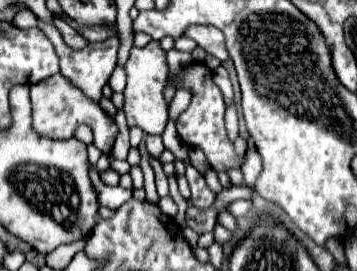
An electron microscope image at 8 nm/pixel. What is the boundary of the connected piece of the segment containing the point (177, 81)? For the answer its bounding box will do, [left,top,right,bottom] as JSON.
[174,62,246,172]

